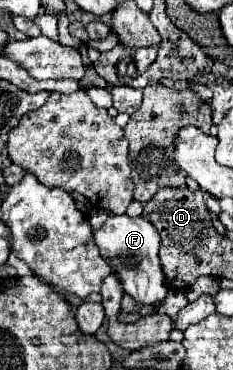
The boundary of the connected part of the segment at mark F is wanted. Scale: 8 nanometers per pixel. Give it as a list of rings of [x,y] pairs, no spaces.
[[[110,215],[100,229],[94,229],[92,237],[94,237],[94,245],[100,249],[100,255],[108,259],[112,271],[118,275],[124,293],[134,297],[134,301],[152,305],[154,301],[162,301],[168,295],[168,287],[158,259],[160,237],[148,219]]]

